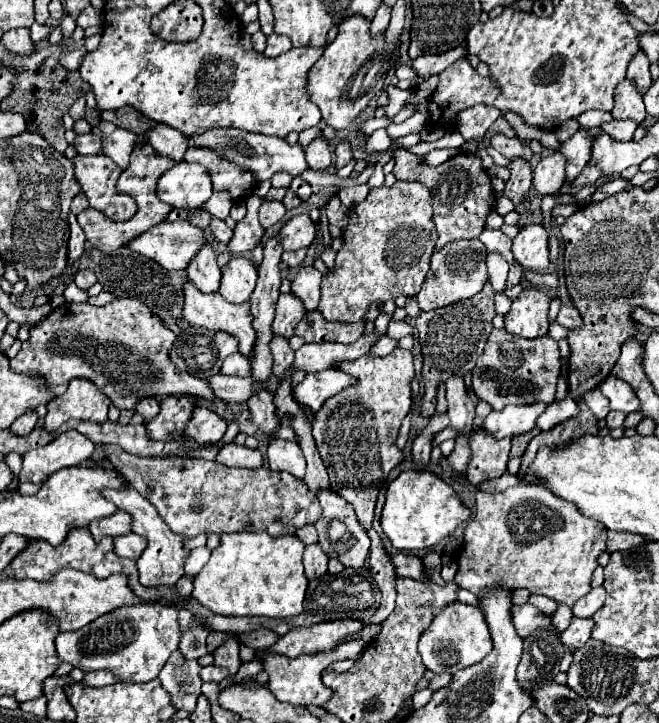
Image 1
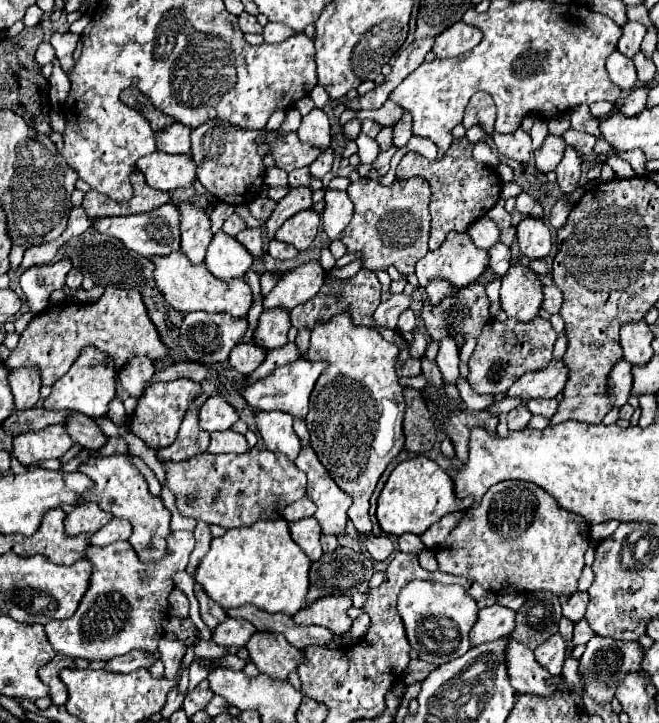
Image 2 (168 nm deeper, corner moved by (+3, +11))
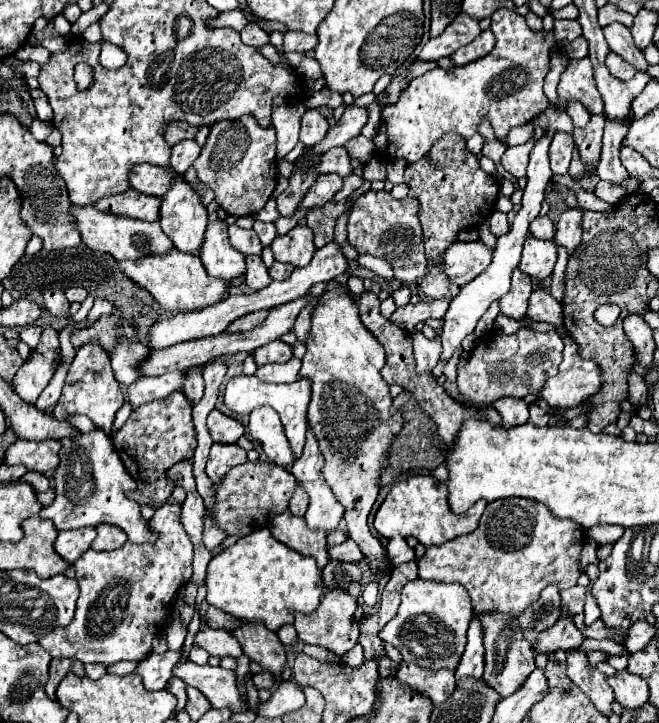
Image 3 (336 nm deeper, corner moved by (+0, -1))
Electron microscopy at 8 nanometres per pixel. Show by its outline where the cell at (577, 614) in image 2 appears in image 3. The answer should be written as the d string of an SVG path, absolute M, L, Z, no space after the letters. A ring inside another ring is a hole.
M574 616L560 618L552 628L542 632L538 636L536 652L556 652L556 650L568 650L578 648L584 642L582 632L574 624Z

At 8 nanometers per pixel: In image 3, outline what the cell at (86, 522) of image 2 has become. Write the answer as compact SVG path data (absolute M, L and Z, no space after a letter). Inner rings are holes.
M96 528L64 530L64 532L58 534L54 548L64 560L76 562L76 558L80 558L90 548L94 538L96 538Z

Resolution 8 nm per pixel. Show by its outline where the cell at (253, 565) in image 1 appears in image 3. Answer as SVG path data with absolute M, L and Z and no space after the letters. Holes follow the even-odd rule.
M266 528L240 538L234 546L224 548L220 554L216 554L208 564L206 588L208 588L206 600L210 606L248 622L262 622L274 632L284 624L294 624L294 616L298 612L300 614L314 612L324 592L324 584L322 584L316 560L312 560L310 556L302 556L296 550L280 544Z

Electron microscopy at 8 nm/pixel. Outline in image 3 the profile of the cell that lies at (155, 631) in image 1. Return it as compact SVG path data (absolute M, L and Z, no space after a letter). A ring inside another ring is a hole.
M162 504L148 524L160 532L154 544L126 542L112 552L88 550L74 562L80 584L76 616L70 626L56 628L40 640L40 646L52 658L110 666L120 660L140 662L152 652L152 640L164 630L166 618L174 608L176 592L192 576L194 548L180 524L178 504Z

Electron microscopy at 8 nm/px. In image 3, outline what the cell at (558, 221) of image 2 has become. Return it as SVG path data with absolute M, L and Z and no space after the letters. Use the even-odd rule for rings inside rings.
M558 246L558 258L553 270L550 292L558 301L564 296L564 276L569 255L563 246Z

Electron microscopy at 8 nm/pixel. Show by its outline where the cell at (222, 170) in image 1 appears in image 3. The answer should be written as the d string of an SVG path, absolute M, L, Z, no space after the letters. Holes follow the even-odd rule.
M252 116L224 120L210 128L208 140L192 164L204 188L214 192L214 200L230 216L256 216L276 188L276 134L274 128L260 128Z

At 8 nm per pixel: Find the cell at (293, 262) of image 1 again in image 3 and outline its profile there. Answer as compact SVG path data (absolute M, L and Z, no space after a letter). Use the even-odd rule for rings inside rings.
M274 262L272 264L272 268L270 268L270 276L274 278L274 280L286 280L290 274L292 274L292 264L284 264L284 262Z

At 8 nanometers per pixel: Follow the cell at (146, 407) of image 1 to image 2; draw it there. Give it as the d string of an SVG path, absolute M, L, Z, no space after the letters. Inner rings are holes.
M137 356L137 358L127 360L127 366L121 366L117 378L121 380L123 388L131 396L139 398L145 390L145 384L149 382L149 376L153 376L153 374L155 374L155 366L153 366L151 358Z

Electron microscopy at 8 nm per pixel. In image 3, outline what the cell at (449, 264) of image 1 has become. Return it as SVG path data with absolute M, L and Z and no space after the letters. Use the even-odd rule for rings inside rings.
M456 242L452 244L444 256L444 274L460 288L468 282L472 282L484 268L488 268L492 258L490 248L484 242Z

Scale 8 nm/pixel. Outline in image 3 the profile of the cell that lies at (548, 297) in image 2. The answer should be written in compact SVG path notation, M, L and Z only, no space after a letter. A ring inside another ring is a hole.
M536 290L530 296L530 306L526 316L536 322L550 322L554 326L562 326L562 306L560 302L546 290Z

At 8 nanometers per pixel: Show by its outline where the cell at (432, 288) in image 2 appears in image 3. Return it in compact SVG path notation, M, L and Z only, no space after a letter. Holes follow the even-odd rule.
M436 264L428 274L426 274L426 278L422 280L422 284L420 284L420 288L422 288L422 292L428 296L428 298L436 298L436 300L442 300L444 296L448 296L448 300L454 300L454 296L456 296L456 292L460 290L458 286L454 286L444 274L442 274L442 266L440 264Z

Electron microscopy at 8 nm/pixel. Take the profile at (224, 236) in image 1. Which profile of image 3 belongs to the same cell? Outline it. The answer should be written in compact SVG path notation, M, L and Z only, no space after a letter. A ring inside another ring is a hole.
M232 224L228 228L228 234L230 234L230 244L238 252L242 252L242 254L260 254L262 252L262 244L254 230L242 230L236 224Z

